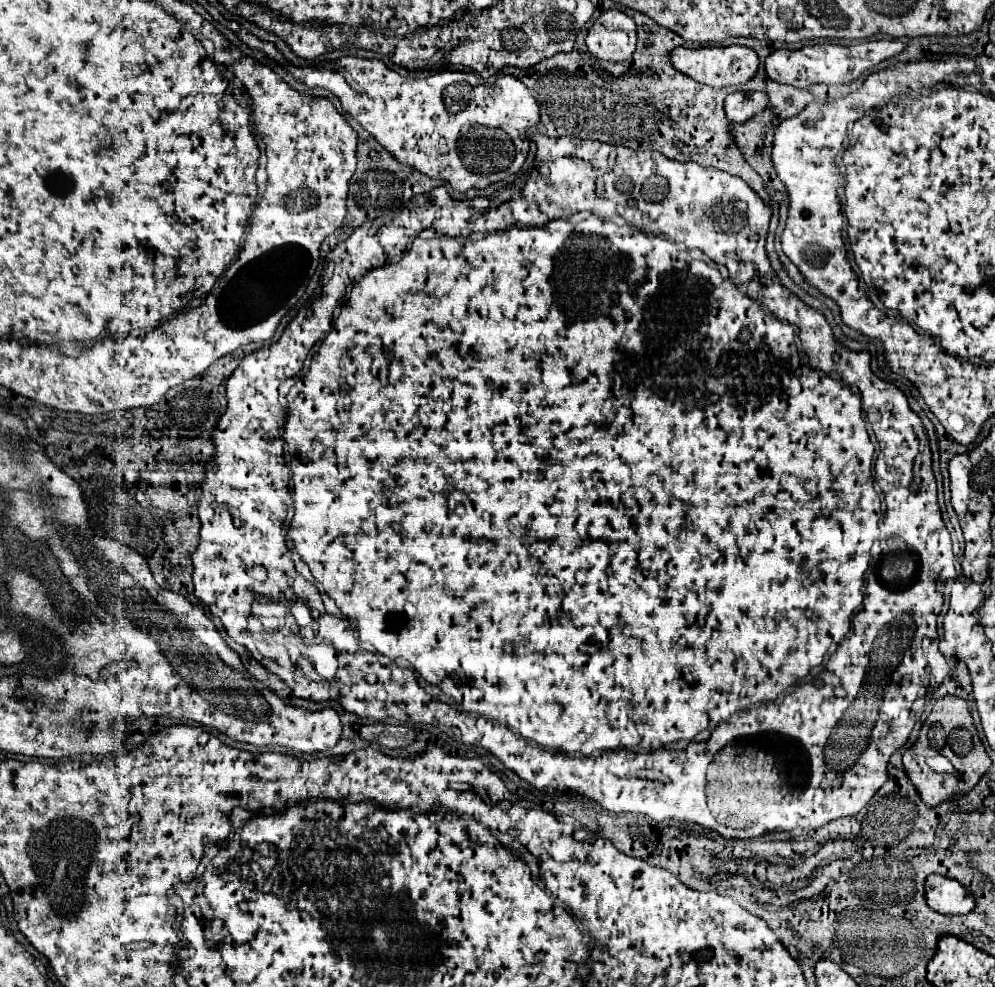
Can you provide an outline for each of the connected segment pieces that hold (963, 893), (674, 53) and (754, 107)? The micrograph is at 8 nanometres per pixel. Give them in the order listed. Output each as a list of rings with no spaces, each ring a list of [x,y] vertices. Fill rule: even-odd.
[[[939,874],[925,880],[925,900],[939,914],[967,914],[975,908],[973,896],[957,880]]]
[[[677,46],[671,50],[671,64],[673,68],[677,68],[679,72],[687,74],[689,78],[709,84],[713,88],[721,88],[721,86],[735,86],[735,84],[743,84],[747,80],[751,80],[757,72],[759,66],[759,58],[757,54],[747,48],[747,46],[709,46],[709,48],[685,48],[685,46]]]
[[[731,92],[725,98],[725,114],[731,122],[747,122],[767,106],[765,92]]]

